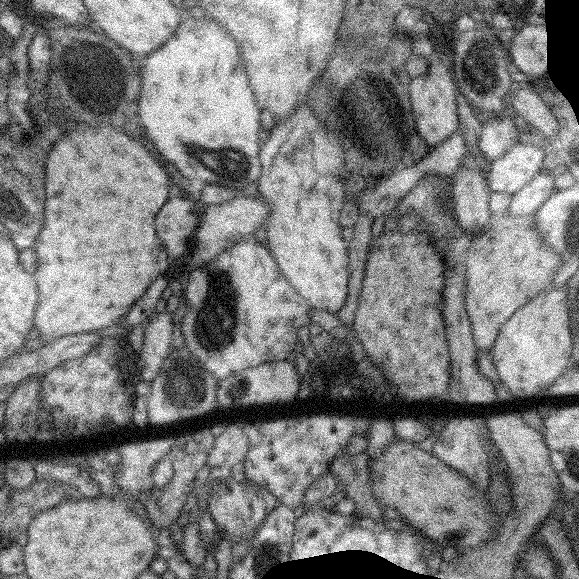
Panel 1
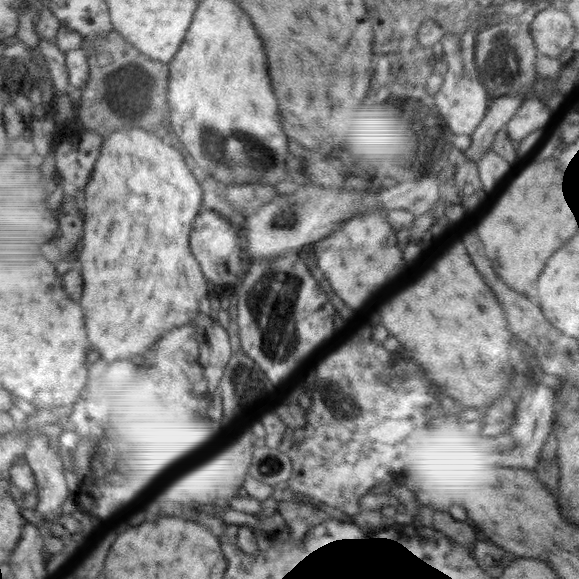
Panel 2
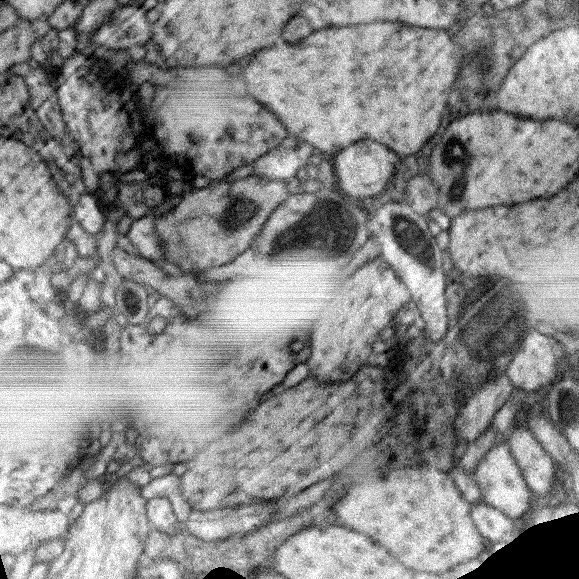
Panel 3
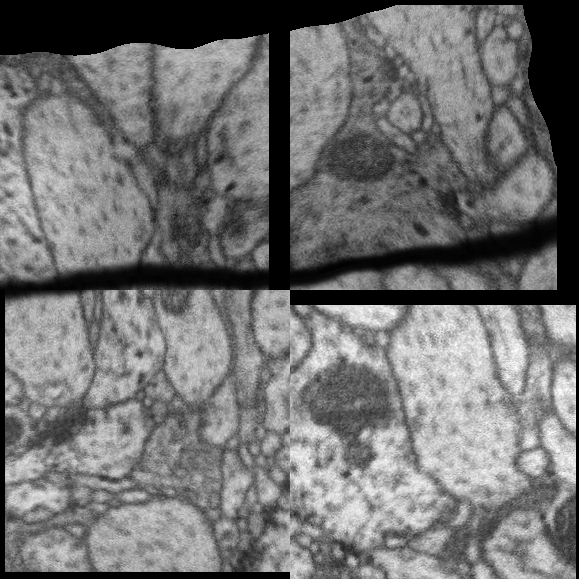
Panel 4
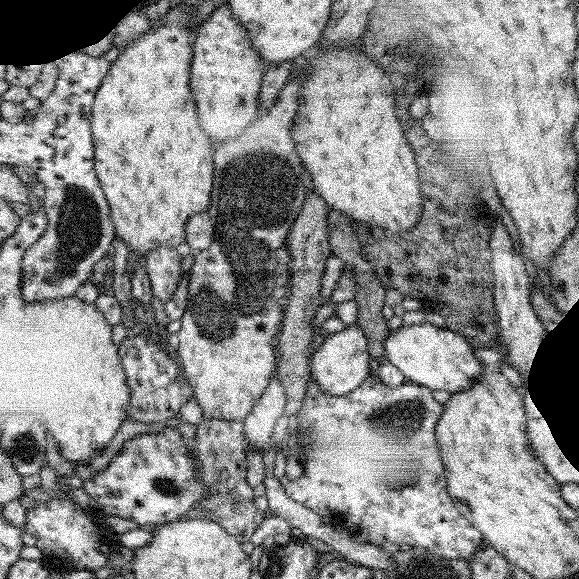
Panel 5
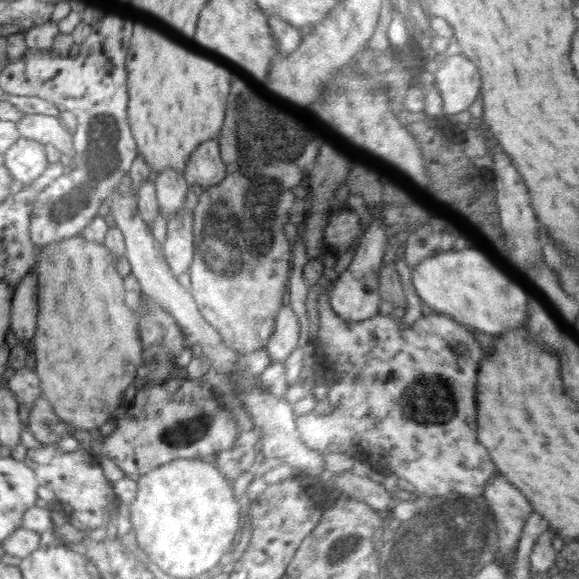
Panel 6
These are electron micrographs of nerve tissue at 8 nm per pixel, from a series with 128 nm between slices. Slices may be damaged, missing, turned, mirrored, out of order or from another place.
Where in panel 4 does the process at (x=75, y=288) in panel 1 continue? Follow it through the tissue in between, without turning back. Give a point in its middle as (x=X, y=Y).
(x=94, y=216)

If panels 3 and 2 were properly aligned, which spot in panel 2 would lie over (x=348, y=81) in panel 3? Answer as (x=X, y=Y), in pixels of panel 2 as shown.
(x=133, y=244)

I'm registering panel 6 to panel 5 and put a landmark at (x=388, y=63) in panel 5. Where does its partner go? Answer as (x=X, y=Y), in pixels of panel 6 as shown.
(x=392, y=60)

